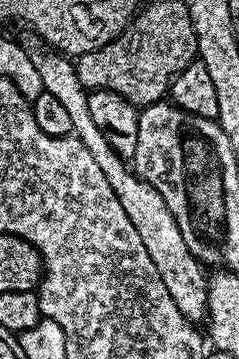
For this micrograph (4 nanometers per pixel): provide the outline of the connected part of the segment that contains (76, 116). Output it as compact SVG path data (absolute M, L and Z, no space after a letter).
M31 32L19 35L18 41L20 47L30 56L34 68L38 68L38 76L42 76L44 93L54 96L54 100L58 100L58 104L62 104L62 108L66 108L66 112L70 115L72 134L79 138L82 144L86 144L86 152L90 152L90 156L94 156L98 169L102 171L102 176L106 176L110 188L114 188L114 196L118 196L118 204L122 204L126 216L130 216L130 222L141 237L154 268L158 268L158 276L162 280L162 284L166 284L166 292L170 292L174 304L178 304L178 312L182 312L182 316L194 324L203 323L208 317L209 275L202 263L188 249L186 240L179 231L173 213L166 207L162 194L136 175L135 169L129 165L126 159L114 148L110 148L110 140L106 140L106 136L98 128L98 124L94 124L88 107L89 91L85 90L84 85L78 80L73 59L68 56L47 58L44 55L45 43Z

